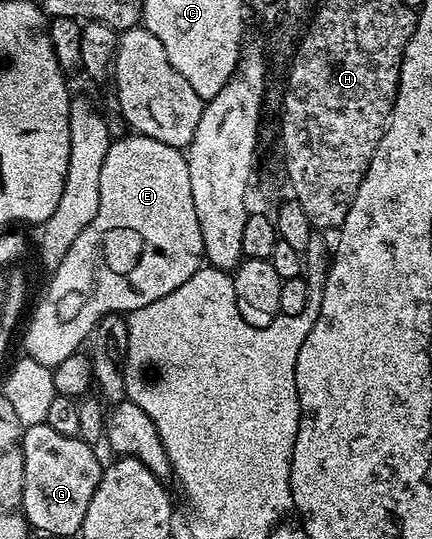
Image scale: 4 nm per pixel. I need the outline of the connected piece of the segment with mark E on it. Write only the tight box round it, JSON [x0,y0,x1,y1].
[25,134,204,369]

